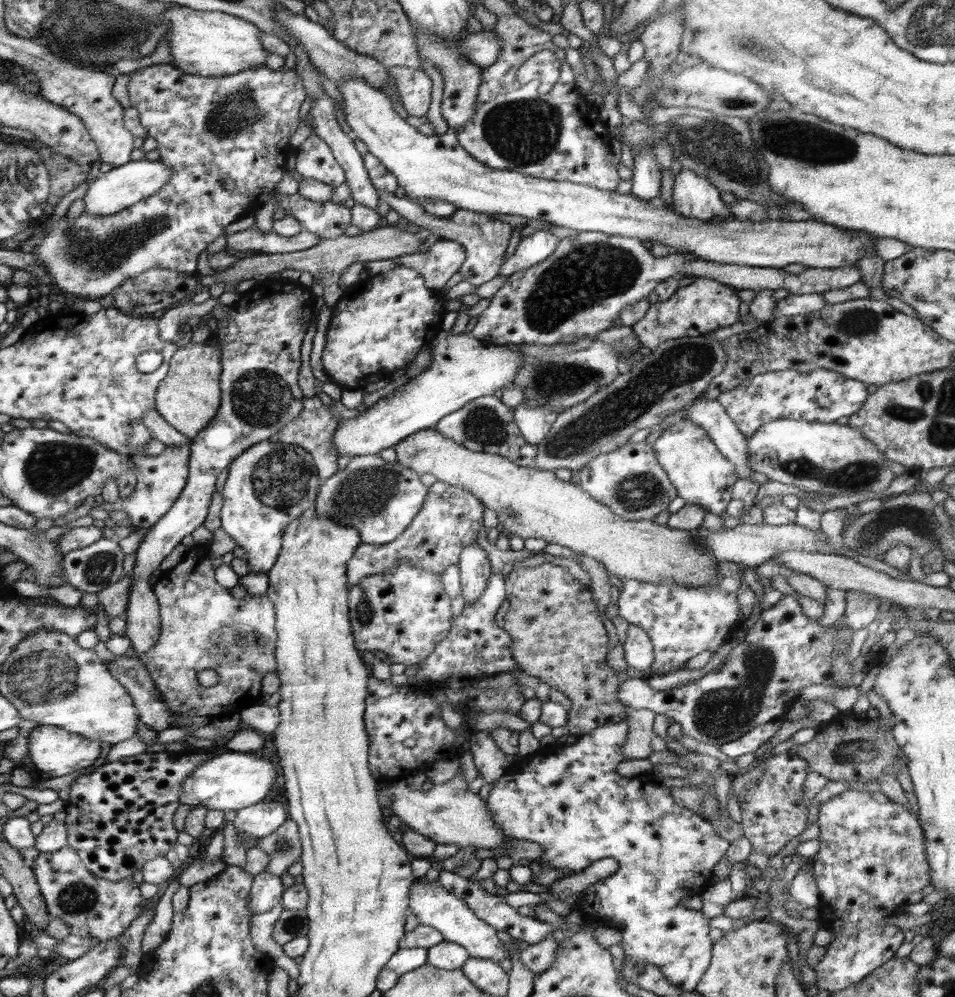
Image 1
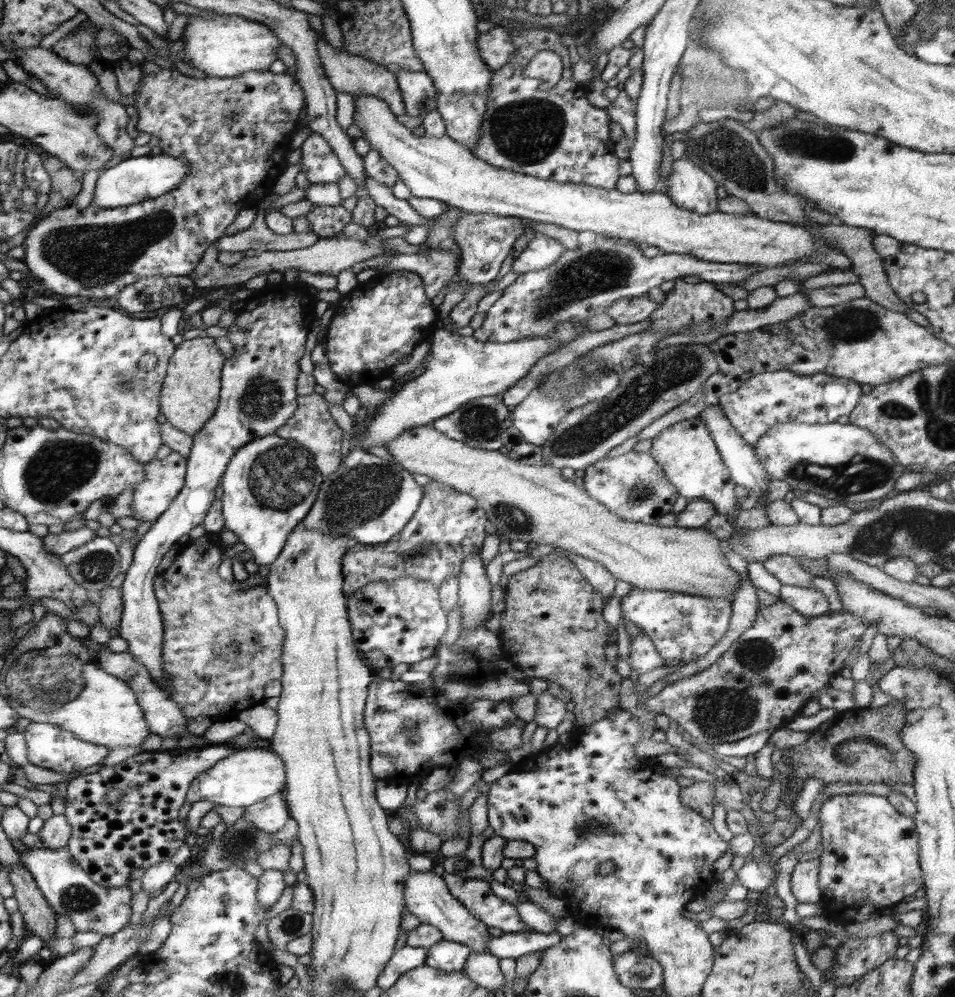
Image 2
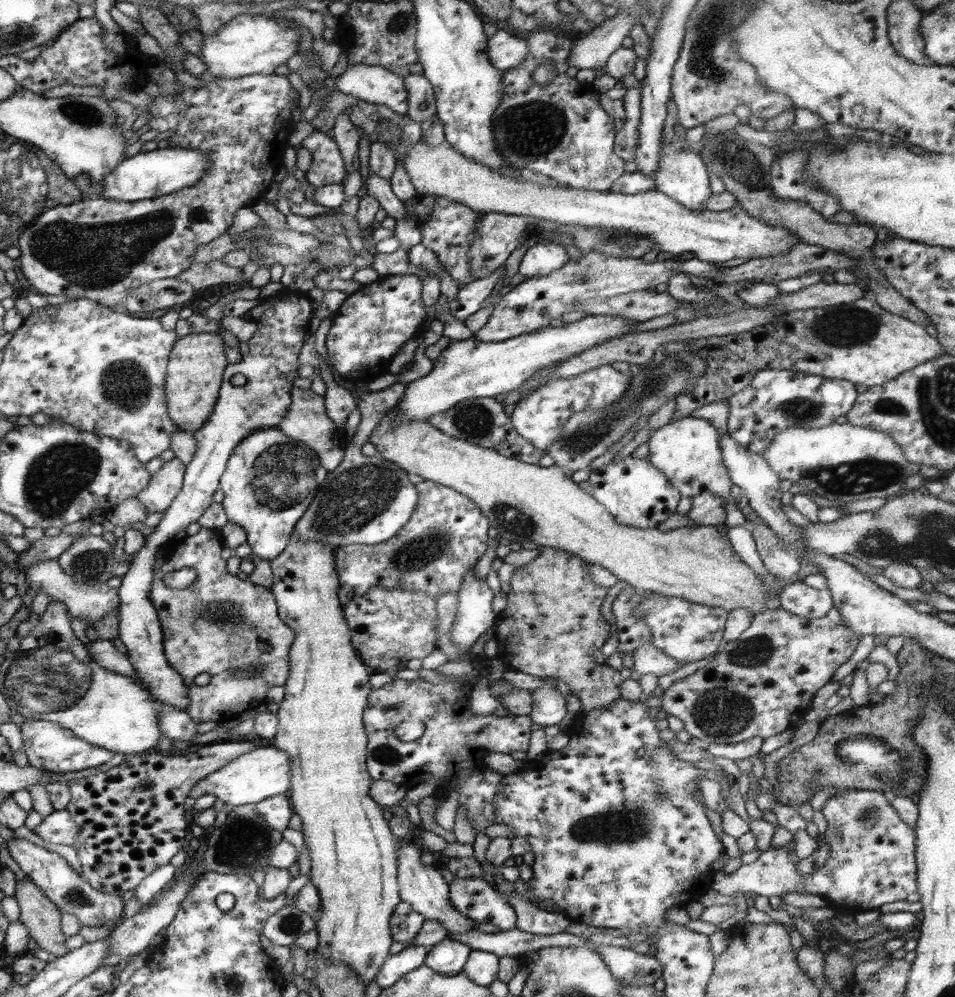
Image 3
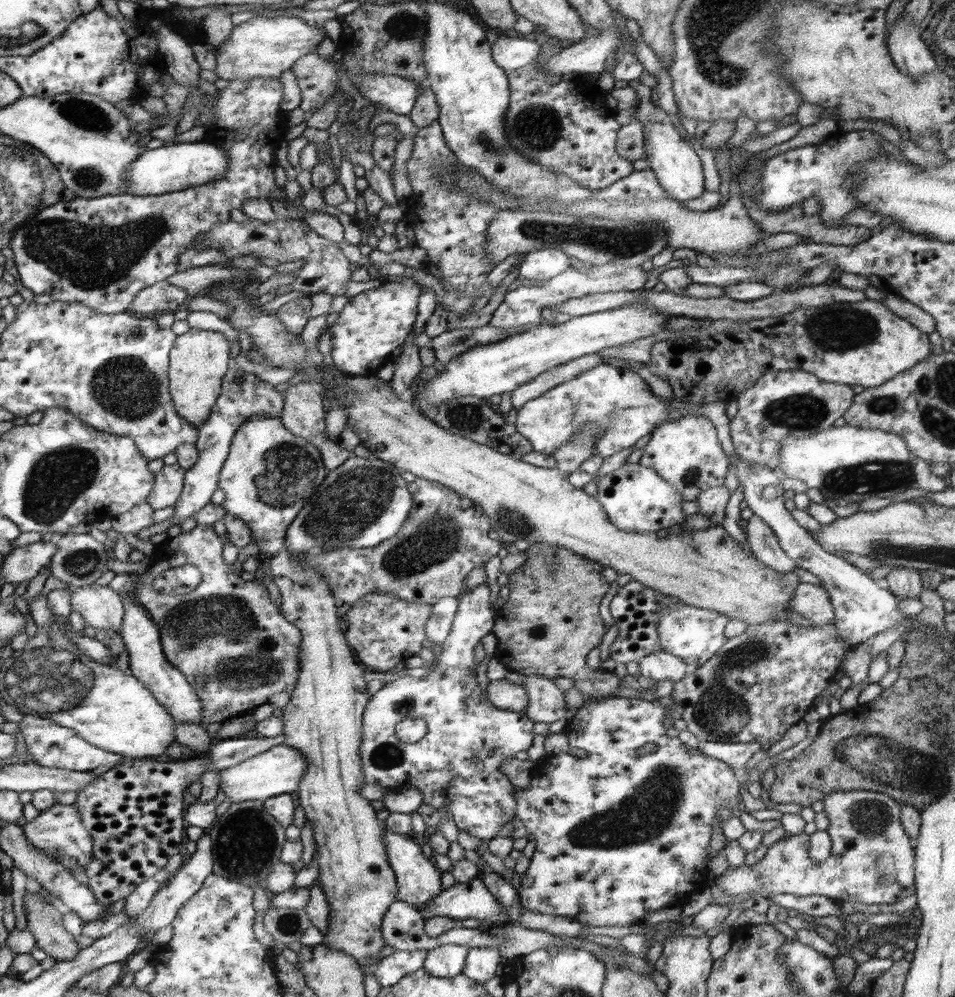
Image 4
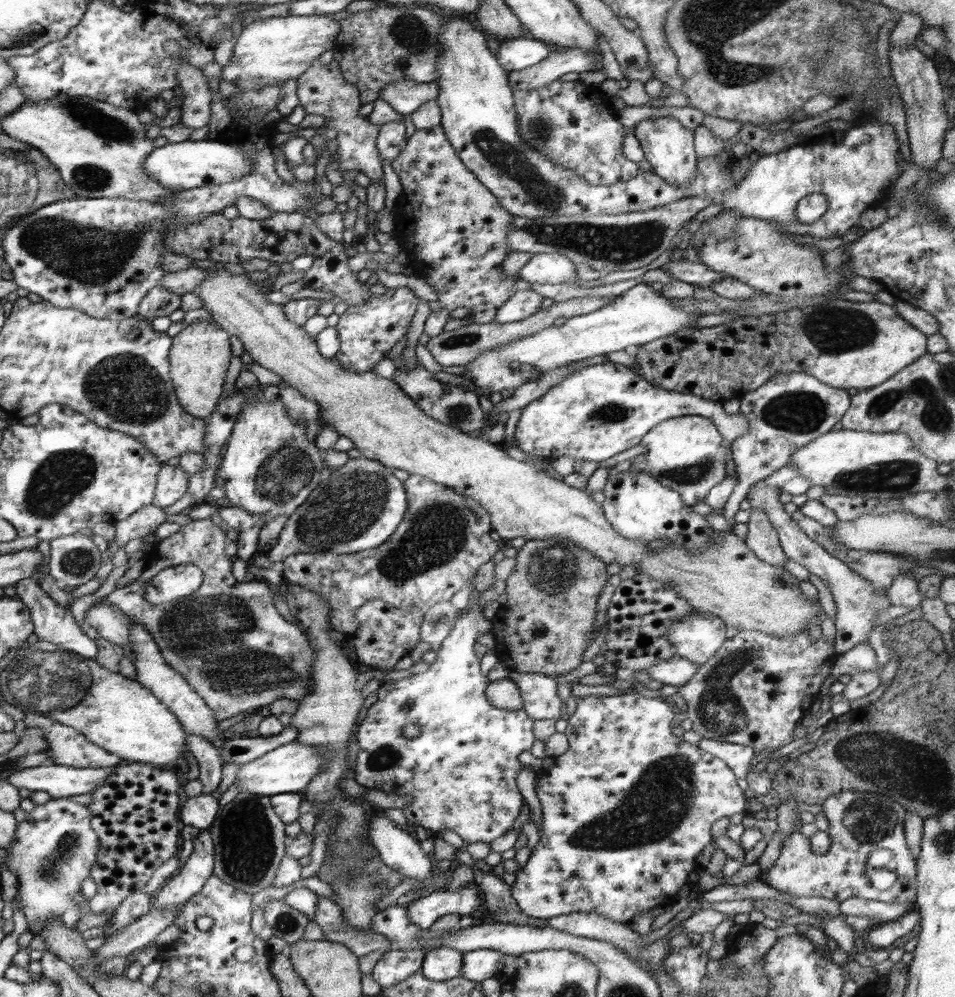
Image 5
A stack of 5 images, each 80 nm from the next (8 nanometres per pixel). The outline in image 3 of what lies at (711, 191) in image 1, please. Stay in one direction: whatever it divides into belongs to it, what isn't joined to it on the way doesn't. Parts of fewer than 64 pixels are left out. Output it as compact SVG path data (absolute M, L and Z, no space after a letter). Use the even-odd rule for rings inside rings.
M664 145L659 148L658 168L654 171L653 180L657 191L667 194L676 202L692 210L703 211L705 200L711 195L709 170L703 158L696 152L688 152L674 145Z

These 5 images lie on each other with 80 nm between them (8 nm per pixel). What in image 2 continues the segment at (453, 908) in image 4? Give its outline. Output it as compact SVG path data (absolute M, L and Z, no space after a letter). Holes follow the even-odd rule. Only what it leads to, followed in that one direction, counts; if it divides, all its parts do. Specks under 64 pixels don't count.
M445 872L442 876L452 896L455 896L468 909L472 917L478 918L488 927L498 928L504 933L531 931L530 927L520 919L516 907L509 904L503 898L496 896L496 893L492 892L489 882L482 879L462 878L457 874L450 874L448 872Z

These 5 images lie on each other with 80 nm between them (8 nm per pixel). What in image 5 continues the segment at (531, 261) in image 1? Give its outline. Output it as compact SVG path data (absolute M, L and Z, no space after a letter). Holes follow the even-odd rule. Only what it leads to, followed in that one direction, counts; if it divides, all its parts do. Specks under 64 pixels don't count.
M559 252L534 254L520 270L519 278L538 284L560 284L577 278L576 267L571 260Z

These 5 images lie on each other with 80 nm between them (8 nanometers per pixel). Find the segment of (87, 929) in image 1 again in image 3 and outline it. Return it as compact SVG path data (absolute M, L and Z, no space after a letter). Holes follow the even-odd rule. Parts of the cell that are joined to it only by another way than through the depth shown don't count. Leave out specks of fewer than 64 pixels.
M15 836L14 840L6 840L8 852L12 859L16 861L21 871L31 880L60 910L62 913L74 914L80 922L80 926L87 927L114 927L116 923L122 922L124 902L120 894L108 894L96 890L91 884L83 879L83 875L78 875L67 861L56 852L50 852Z

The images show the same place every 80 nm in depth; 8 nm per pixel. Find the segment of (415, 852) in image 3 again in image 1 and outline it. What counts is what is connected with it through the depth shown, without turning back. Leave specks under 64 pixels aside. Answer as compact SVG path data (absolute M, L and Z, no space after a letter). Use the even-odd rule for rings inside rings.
M415 878L410 887L408 904L410 910L418 917L420 924L441 932L444 940L463 946L470 957L490 959L497 963L508 957L503 948L504 942L500 941L496 935L497 930L480 920L463 900L448 892L438 879Z

